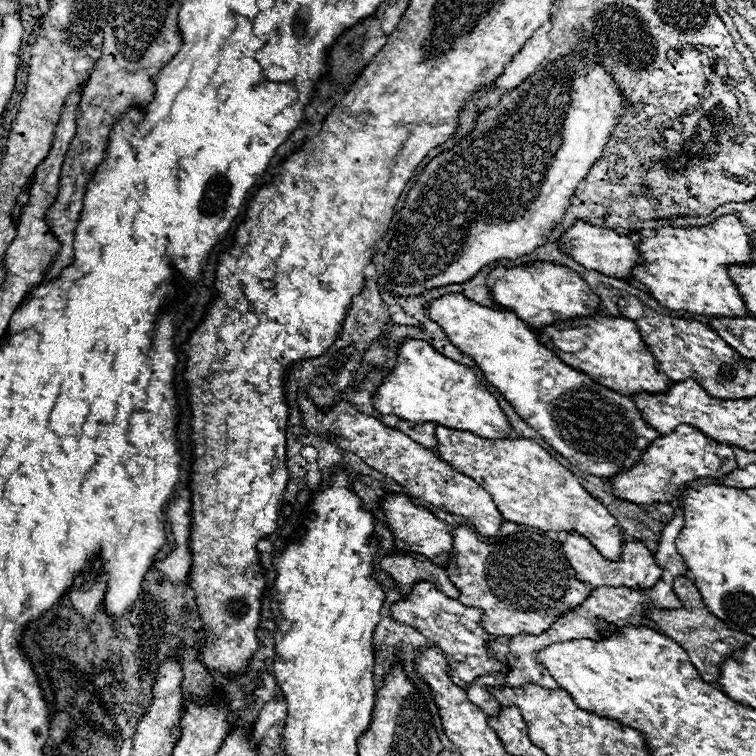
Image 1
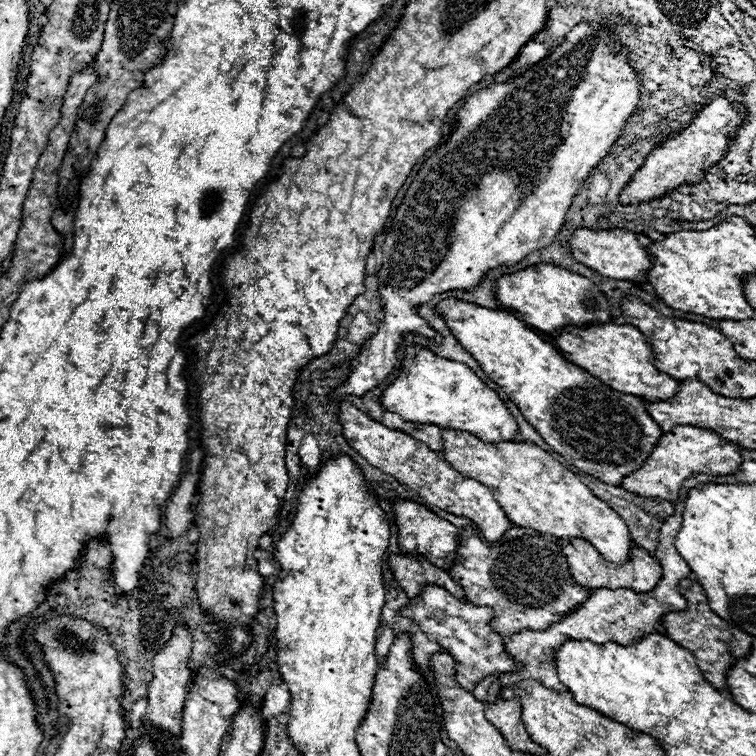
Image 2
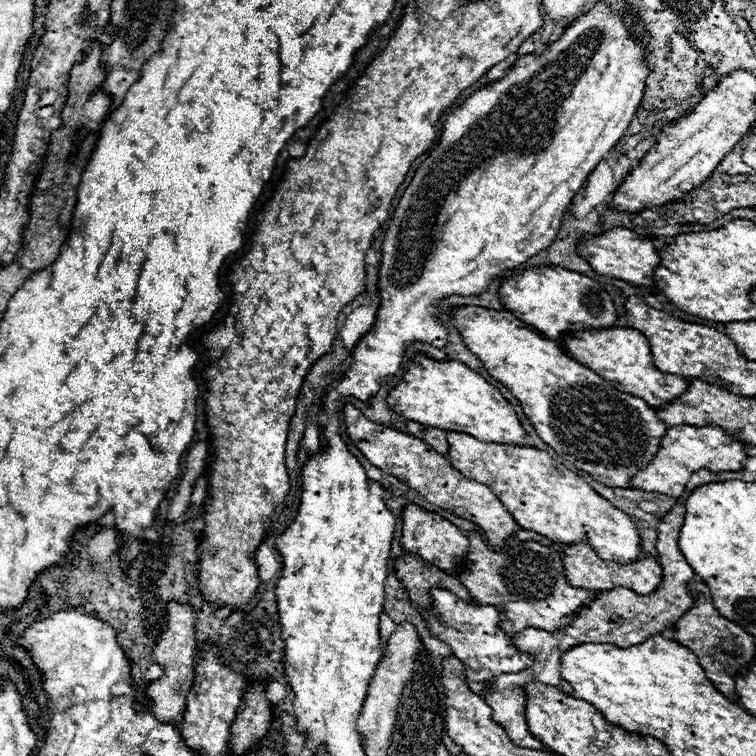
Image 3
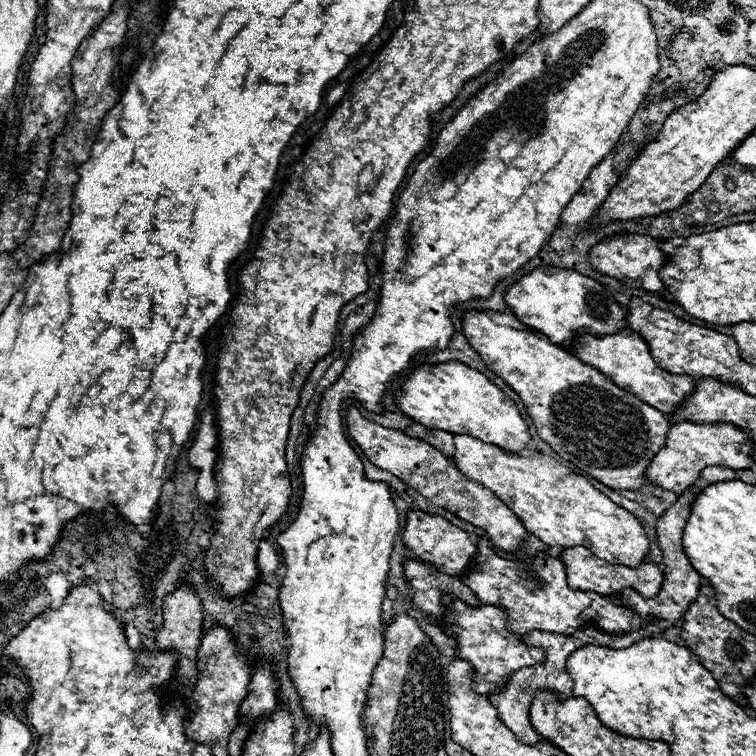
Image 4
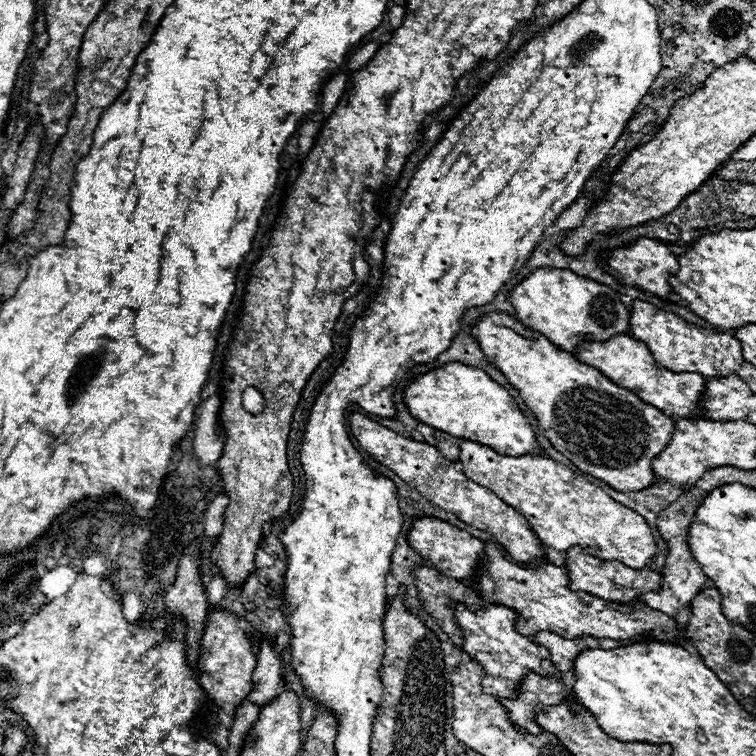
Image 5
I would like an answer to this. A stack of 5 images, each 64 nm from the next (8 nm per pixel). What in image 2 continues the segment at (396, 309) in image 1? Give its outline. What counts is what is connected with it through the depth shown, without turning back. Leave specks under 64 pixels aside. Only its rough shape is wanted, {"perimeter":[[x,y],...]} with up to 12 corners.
{"perimeter":[[606,30],[458,110],[378,272],[340,394],[394,372],[414,304],[552,244],[638,104]]}

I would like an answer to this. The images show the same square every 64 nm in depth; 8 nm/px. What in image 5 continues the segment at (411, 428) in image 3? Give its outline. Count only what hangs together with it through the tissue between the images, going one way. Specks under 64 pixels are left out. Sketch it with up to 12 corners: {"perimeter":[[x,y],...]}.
{"perimeter":[[422,422],[416,430],[452,462],[458,460],[458,438]]}

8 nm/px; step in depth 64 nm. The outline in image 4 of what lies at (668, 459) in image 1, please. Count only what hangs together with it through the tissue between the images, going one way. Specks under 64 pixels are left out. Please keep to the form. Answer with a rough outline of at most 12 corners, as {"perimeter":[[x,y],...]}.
{"perimeter":[[680,422],[646,468],[682,494],[706,466],[750,468],[748,432]]}

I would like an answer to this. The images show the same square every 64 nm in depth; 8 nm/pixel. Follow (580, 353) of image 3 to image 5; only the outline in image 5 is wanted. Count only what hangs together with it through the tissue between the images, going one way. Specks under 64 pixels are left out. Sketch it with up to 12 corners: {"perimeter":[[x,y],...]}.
{"perimeter":[[630,334],[576,358],[670,418],[694,418],[700,374],[660,368]]}

